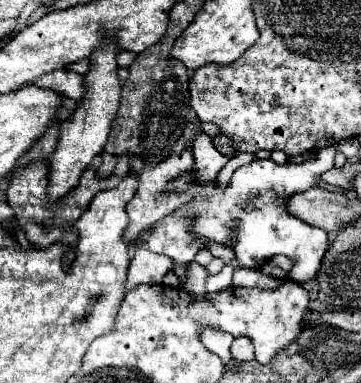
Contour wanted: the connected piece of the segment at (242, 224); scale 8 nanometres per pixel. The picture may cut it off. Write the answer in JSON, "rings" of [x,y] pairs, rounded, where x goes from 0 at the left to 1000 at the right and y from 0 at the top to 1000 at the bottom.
{"rings":[[[922,381],[886,389],[886,399],[859,415],[859,420],[842,420],[831,431],[814,431],[814,426],[765,426],[753,415],[704,415],[698,426],[687,431],[670,431],[648,446],[643,467],[637,467],[637,483],[632,493],[620,499],[620,514],[632,514],[632,535],[620,535],[620,546],[515,546],[515,540],[499,540],[493,551],[482,551],[488,577],[476,577],[476,561],[454,567],[421,603],[416,624],[410,624],[410,650],[416,655],[432,655],[432,661],[449,661],[460,671],[510,671],[510,687],[526,687],[543,666],[548,650],[565,645],[560,624],[582,624],[582,629],[598,629],[598,634],[643,634],[643,650],[648,650],[648,666],[654,666],[654,681],[676,697],[726,697],[748,671],[759,666],[792,666],[809,676],[809,702],[798,710],[806,731],[825,739],[859,739],[864,728],[873,728],[878,710],[886,702],[886,681],[909,650],[909,608],[886,593],[870,593],[870,587],[853,587],[831,572],[814,572],[809,561],[792,556],[781,525],[798,520],[798,509],[820,504],[820,499],[848,499],[859,488],[875,488],[892,452],[903,452],[909,441],[925,436],[925,407],[934,394]]]}

